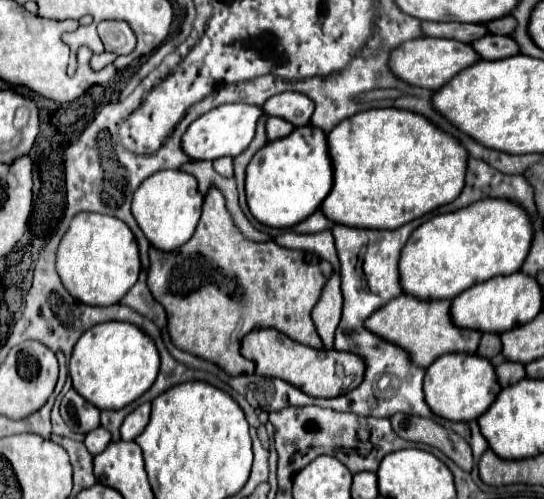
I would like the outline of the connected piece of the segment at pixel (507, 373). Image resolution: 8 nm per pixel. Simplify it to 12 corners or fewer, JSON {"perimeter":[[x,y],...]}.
{"perimeter":[[504,362],[496,368],[496,380],[502,388],[524,378],[524,366]]}

